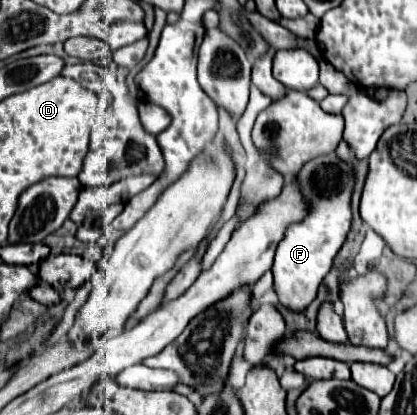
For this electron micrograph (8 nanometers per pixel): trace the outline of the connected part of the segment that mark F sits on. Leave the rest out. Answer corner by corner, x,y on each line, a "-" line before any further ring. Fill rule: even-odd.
327,154
315,158
313,162
307,162
297,174
297,180
311,210
303,222
291,224
287,228
285,238
277,246
275,264
271,272
279,302
293,312
303,312
315,300
317,288
325,274
331,270
333,258
349,232
351,226
349,202
355,176
347,162
339,160
335,154

